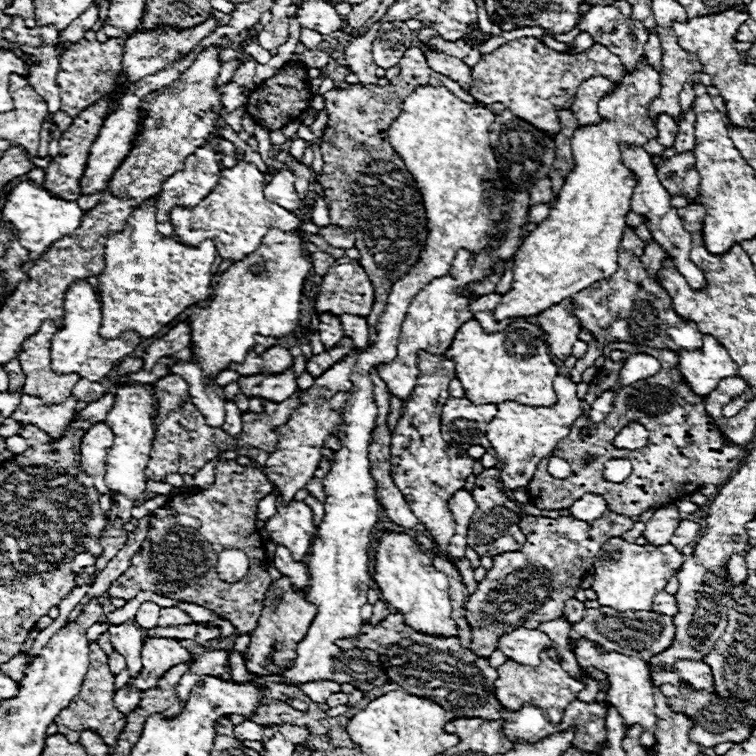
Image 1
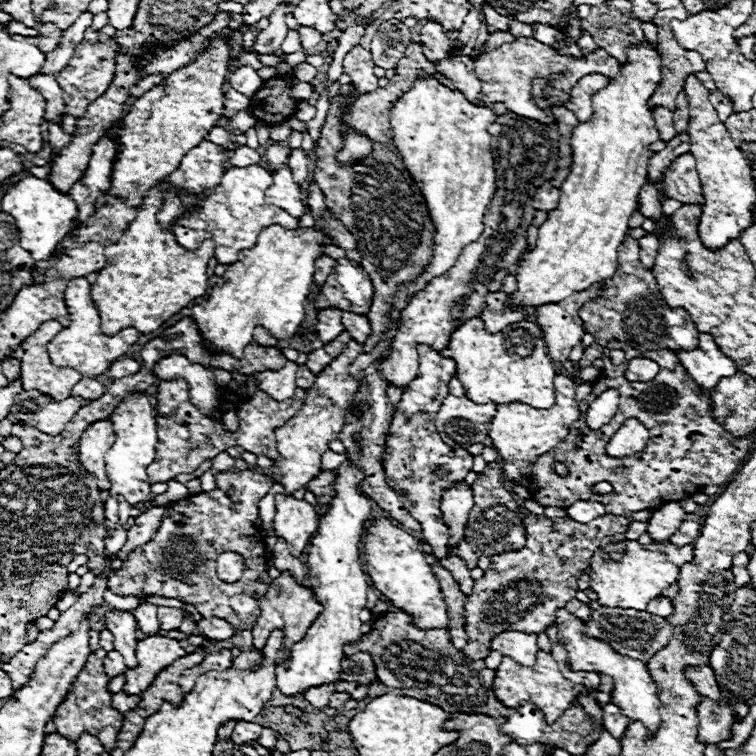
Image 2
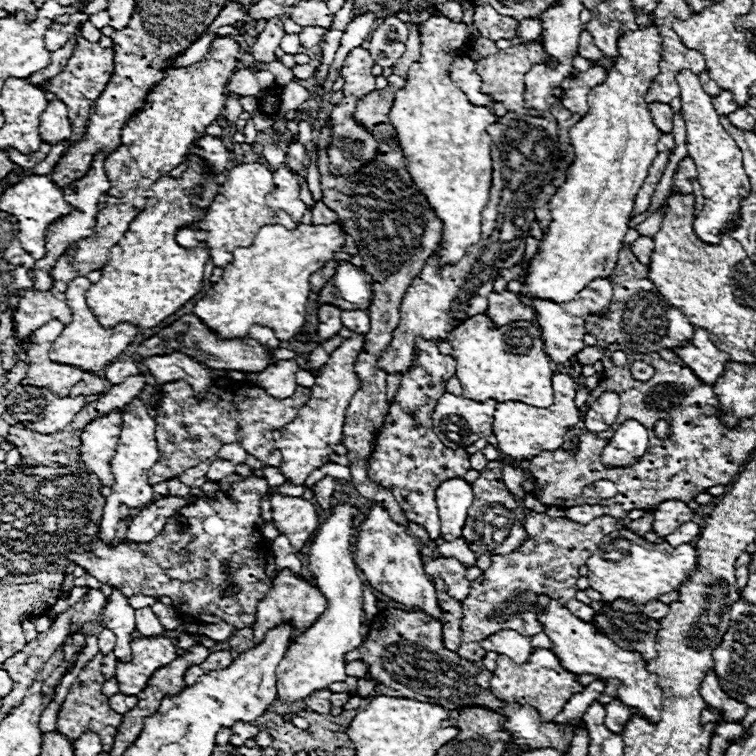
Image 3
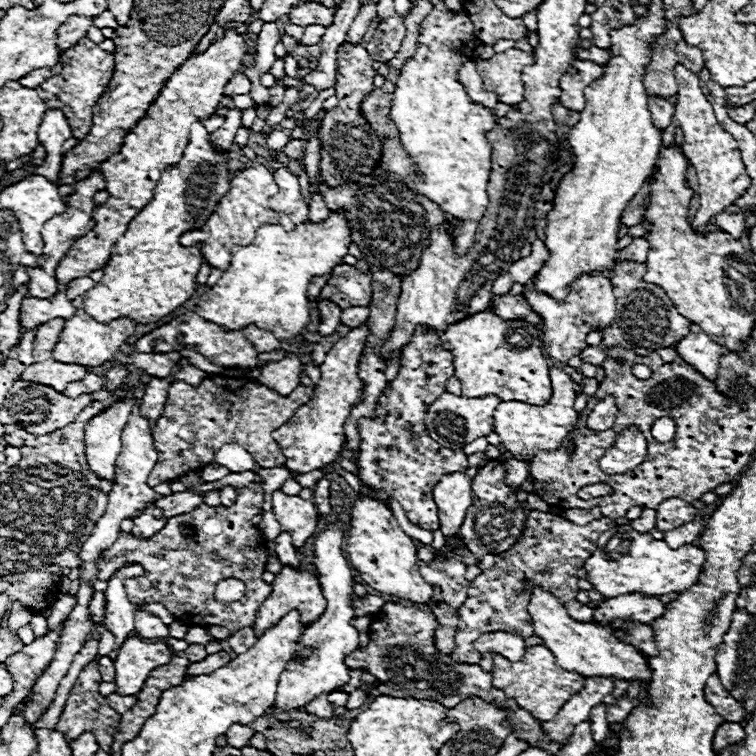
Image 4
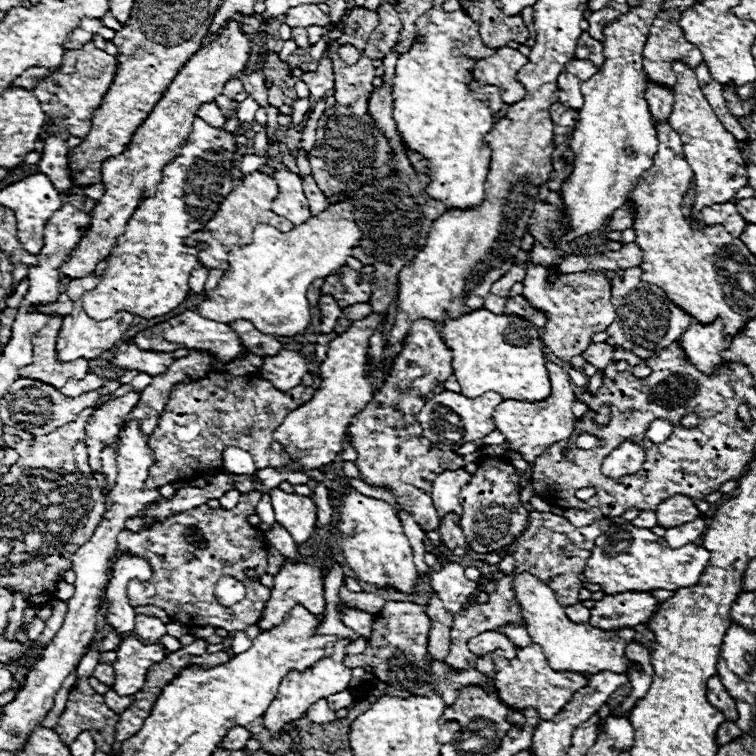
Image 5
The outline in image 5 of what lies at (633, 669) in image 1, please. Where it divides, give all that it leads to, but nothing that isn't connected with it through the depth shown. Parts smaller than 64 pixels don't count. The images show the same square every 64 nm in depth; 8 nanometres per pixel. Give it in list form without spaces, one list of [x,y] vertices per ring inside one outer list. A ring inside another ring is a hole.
[[[522,572],[516,576],[514,594],[522,606],[522,616],[532,642],[544,648],[544,654],[548,656],[548,662],[554,670],[578,672],[578,674],[598,674],[598,672],[610,670],[616,674],[628,674],[630,666],[638,668],[638,662],[630,662],[626,658],[626,646],[634,638],[632,628],[602,630],[602,628],[590,626],[588,622],[582,622],[582,624],[572,622],[566,616],[564,606],[556,600],[554,592],[528,572]]]

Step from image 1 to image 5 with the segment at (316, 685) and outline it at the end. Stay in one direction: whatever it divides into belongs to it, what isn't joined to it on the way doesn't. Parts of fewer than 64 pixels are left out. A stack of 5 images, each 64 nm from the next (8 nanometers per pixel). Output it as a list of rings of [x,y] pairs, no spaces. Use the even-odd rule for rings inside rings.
[[[320,698],[320,700],[316,700],[316,702],[310,706],[306,718],[312,720],[312,722],[316,722],[316,724],[328,724],[328,722],[334,722],[334,720],[336,720],[336,714],[334,714],[334,710],[328,706],[326,698]]]

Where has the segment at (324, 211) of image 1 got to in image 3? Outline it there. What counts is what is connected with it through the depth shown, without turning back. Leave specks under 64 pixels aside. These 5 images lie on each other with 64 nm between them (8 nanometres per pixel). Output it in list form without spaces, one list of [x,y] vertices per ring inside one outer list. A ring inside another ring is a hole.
[[[316,148],[312,150],[312,160],[306,168],[306,184],[308,184],[308,190],[312,192],[312,198],[314,202],[318,202],[322,198],[322,190],[320,190],[320,174],[318,174],[318,168],[316,168]]]

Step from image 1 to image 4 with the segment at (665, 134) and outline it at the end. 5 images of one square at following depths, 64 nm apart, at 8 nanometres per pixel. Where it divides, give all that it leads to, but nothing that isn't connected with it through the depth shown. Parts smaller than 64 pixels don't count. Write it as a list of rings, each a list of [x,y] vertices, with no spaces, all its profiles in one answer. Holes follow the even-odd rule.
[[[648,98],[648,108],[652,110],[652,120],[656,122],[656,126],[660,126],[660,130],[666,130],[670,126],[672,114],[674,114],[674,106],[670,104],[670,100]]]

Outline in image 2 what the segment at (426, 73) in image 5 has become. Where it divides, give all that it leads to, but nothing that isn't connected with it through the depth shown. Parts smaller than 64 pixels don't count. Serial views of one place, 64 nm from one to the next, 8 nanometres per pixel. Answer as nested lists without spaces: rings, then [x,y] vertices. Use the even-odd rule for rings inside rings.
[[[426,22],[420,30],[420,42],[422,42],[422,50],[424,50],[424,56],[430,60],[430,62],[436,62],[436,60],[442,60],[448,56],[450,48],[452,48],[452,40],[458,38],[458,32],[452,34],[452,36],[446,36],[442,32],[442,26],[438,22]],[[418,78],[414,86],[394,104],[390,112],[392,142],[402,154],[406,170],[424,194],[432,222],[436,222],[436,250],[432,250],[432,258],[426,268],[396,292],[396,302],[388,312],[394,326],[384,332],[384,342],[380,342],[372,354],[360,354],[360,358],[356,358],[356,362],[350,366],[350,374],[358,382],[364,380],[364,368],[390,356],[400,314],[408,300],[418,290],[424,290],[430,278],[448,272],[454,266],[460,250],[476,242],[484,232],[484,214],[496,194],[496,170],[488,134],[488,126],[492,122],[496,122],[496,114],[490,108],[474,106],[458,90],[450,90],[440,82],[426,78]]]

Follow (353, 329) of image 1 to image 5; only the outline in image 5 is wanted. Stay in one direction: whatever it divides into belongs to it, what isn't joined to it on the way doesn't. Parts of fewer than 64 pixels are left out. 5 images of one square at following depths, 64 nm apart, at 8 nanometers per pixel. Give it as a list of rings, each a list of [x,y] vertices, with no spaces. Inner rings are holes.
[[[354,304],[354,306],[344,308],[344,316],[346,316],[350,322],[356,322],[356,320],[360,320],[360,318],[366,318],[368,314],[372,314],[370,304]]]

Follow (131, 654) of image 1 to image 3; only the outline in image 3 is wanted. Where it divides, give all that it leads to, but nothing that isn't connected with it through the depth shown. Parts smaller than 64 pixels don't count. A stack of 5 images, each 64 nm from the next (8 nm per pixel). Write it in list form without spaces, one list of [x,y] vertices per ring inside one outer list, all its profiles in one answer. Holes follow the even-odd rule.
[[[112,590],[112,598],[108,600],[108,604],[102,610],[102,622],[106,628],[110,628],[116,636],[116,648],[114,654],[120,660],[128,660],[132,658],[132,632],[136,630],[136,622],[134,622],[134,608],[128,606],[126,596],[120,590]]]

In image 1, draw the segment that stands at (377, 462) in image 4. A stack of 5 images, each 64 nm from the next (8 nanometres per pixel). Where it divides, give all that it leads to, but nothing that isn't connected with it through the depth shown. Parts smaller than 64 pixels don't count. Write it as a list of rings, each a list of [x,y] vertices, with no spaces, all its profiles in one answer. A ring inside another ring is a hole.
[[[420,350],[418,370],[420,378],[416,382],[416,390],[410,394],[412,398],[408,398],[408,402],[402,406],[400,420],[392,430],[392,480],[408,500],[410,510],[426,524],[426,528],[432,532],[438,546],[446,554],[446,546],[456,528],[454,516],[448,508],[448,498],[456,490],[464,488],[466,478],[474,472],[474,458],[470,458],[464,450],[456,450],[456,460],[452,460],[448,454],[450,446],[440,432],[442,406],[450,396],[448,384],[452,378],[456,378],[454,362],[442,360],[442,356]]]

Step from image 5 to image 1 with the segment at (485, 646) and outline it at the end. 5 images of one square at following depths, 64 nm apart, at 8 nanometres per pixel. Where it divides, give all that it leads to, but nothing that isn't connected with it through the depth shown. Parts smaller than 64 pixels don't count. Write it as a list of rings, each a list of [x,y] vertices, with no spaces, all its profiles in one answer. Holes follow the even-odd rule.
[[[516,628],[510,634],[504,634],[498,642],[498,650],[502,650],[510,660],[516,660],[526,666],[538,666],[540,664],[540,652],[552,646],[552,640],[548,634],[540,630],[530,628]]]

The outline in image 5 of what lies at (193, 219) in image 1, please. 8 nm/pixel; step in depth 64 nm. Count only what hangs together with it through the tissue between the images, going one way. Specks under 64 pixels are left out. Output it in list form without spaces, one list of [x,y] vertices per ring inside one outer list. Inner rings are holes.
[[[256,170],[252,174],[248,174],[246,178],[240,178],[236,182],[236,190],[232,190],[232,194],[228,194],[228,198],[224,198],[224,202],[220,204],[220,210],[216,210],[214,218],[208,220],[208,226],[204,226],[204,230],[192,233],[185,239],[185,244],[188,246],[198,246],[200,243],[208,244],[206,250],[200,250],[198,258],[200,264],[204,268],[220,268],[220,270],[228,270],[228,252],[232,246],[244,246],[252,242],[252,232],[256,224],[272,224],[284,232],[292,230],[294,224],[288,222],[286,218],[274,214],[270,210],[270,200],[276,192],[278,196],[278,184],[274,182],[272,176]]]

